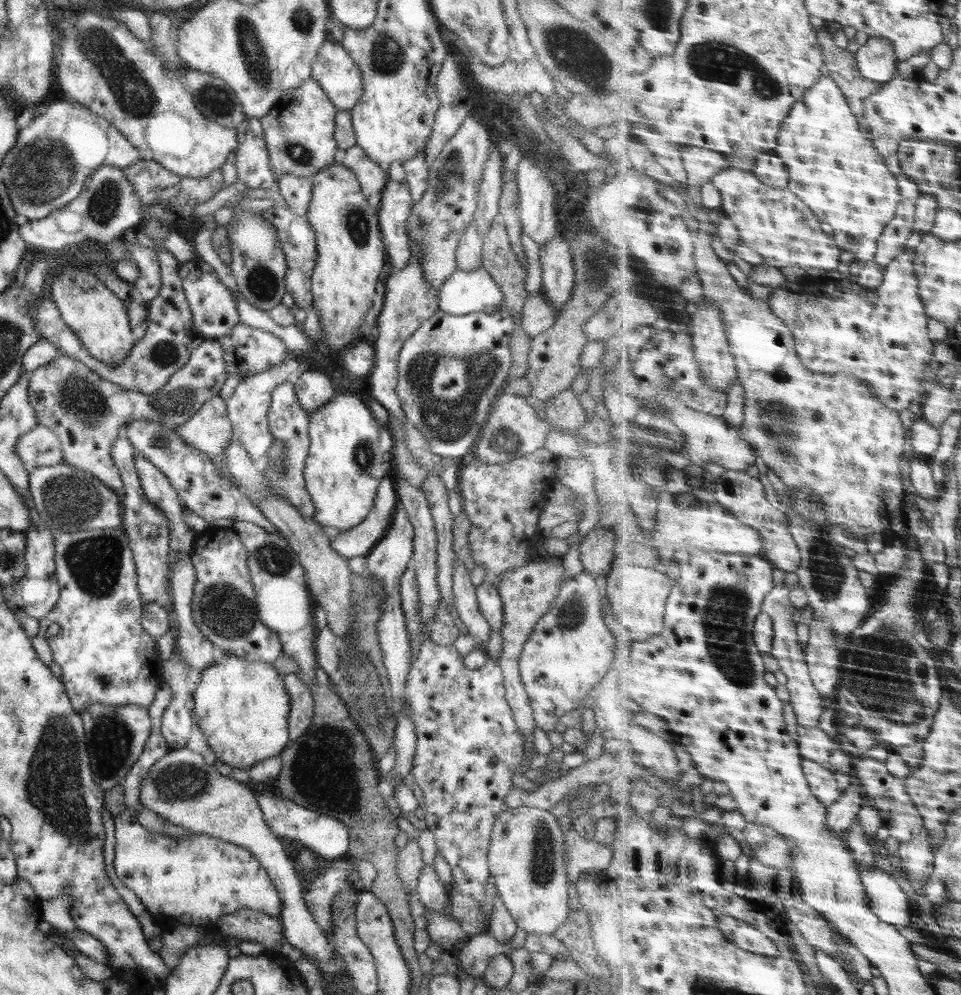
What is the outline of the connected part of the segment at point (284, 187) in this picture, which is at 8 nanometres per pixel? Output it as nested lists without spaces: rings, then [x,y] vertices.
[[[284,174],[278,179],[275,189],[283,196],[286,206],[290,207],[292,213],[299,216],[307,214],[312,198],[310,179]]]

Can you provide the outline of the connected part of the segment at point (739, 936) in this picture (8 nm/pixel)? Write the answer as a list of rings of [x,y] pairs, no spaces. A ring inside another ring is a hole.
[[[724,916],[724,932],[728,932],[728,938],[736,940],[736,944],[740,944],[740,948],[748,948],[750,952],[760,952],[766,956],[780,954],[780,950],[776,948],[776,942],[748,922]]]

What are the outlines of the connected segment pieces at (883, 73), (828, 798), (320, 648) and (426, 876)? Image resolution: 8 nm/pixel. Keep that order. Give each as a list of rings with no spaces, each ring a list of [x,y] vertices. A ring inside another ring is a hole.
[[[872,36],[858,52],[857,61],[862,74],[870,80],[889,83],[897,76],[900,61],[895,44],[885,36]]]
[[[804,760],[804,768],[806,774],[808,774],[808,780],[814,794],[828,806],[832,806],[835,802],[840,800],[842,796],[842,790],[840,790],[840,784],[836,780],[836,774],[828,768],[824,768],[822,764],[814,762],[814,760]]]
[[[328,624],[323,630],[316,628],[315,634],[315,659],[316,665],[330,676],[330,679],[336,683],[341,679],[341,673],[338,670],[338,650],[336,648],[337,637],[330,630]]]
[[[423,864],[417,882],[417,892],[420,902],[428,912],[447,914],[447,894],[445,884],[435,872],[434,866]]]

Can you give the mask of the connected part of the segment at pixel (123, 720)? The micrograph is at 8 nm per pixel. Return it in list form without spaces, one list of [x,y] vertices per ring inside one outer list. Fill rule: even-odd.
[[[91,704],[81,710],[85,729],[87,750],[94,782],[105,792],[122,781],[132,765],[144,750],[144,744],[151,734],[151,719],[148,710],[140,705],[125,704],[119,707]]]

